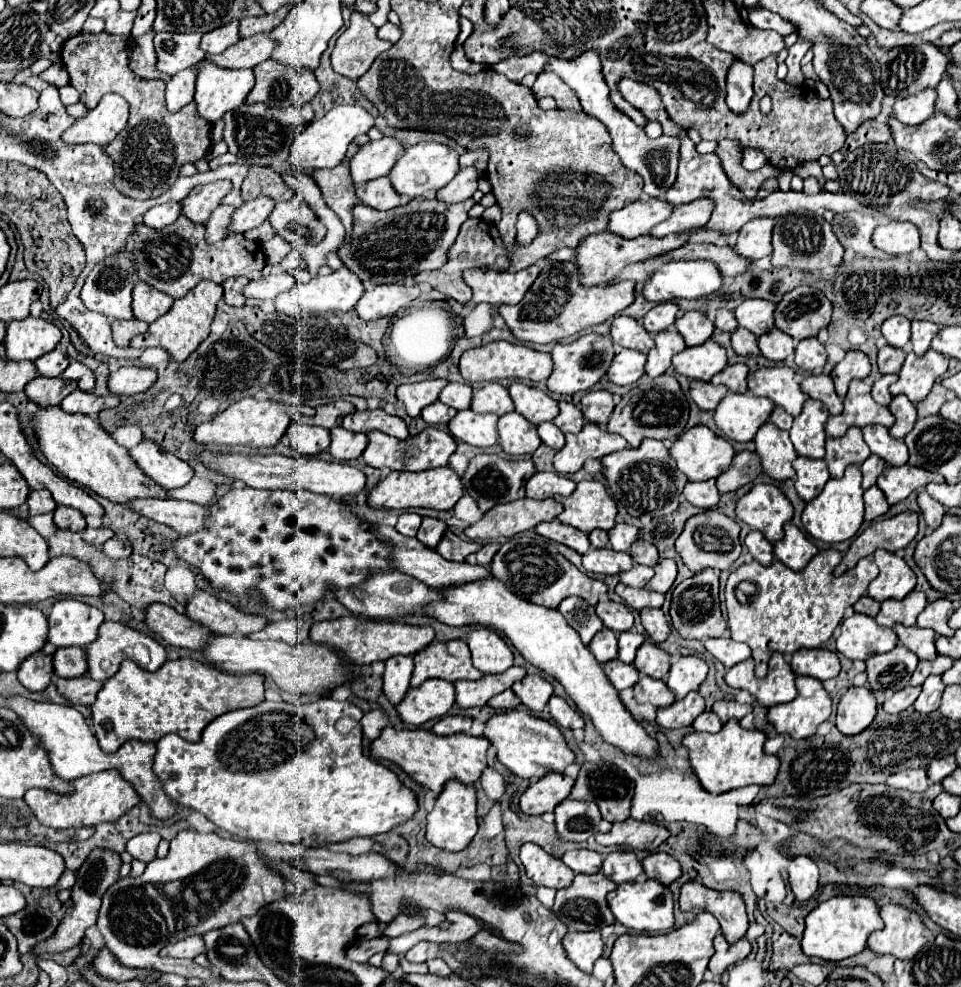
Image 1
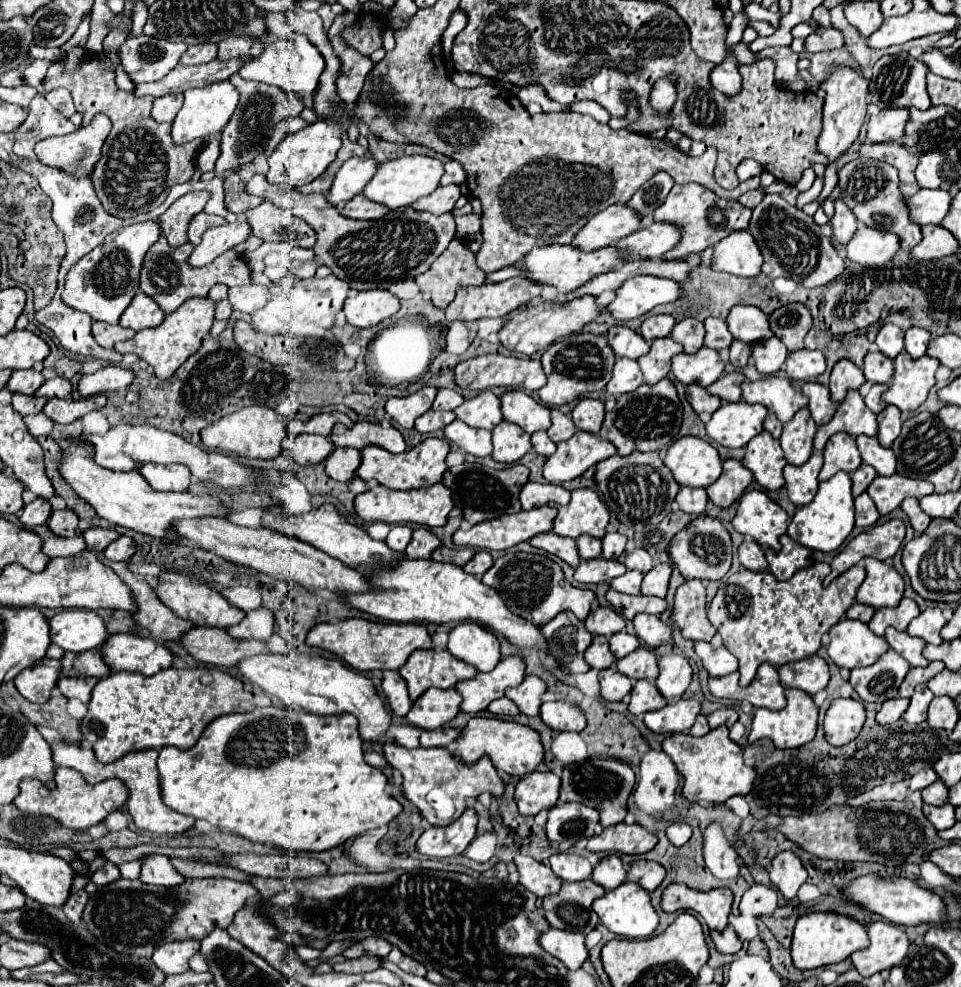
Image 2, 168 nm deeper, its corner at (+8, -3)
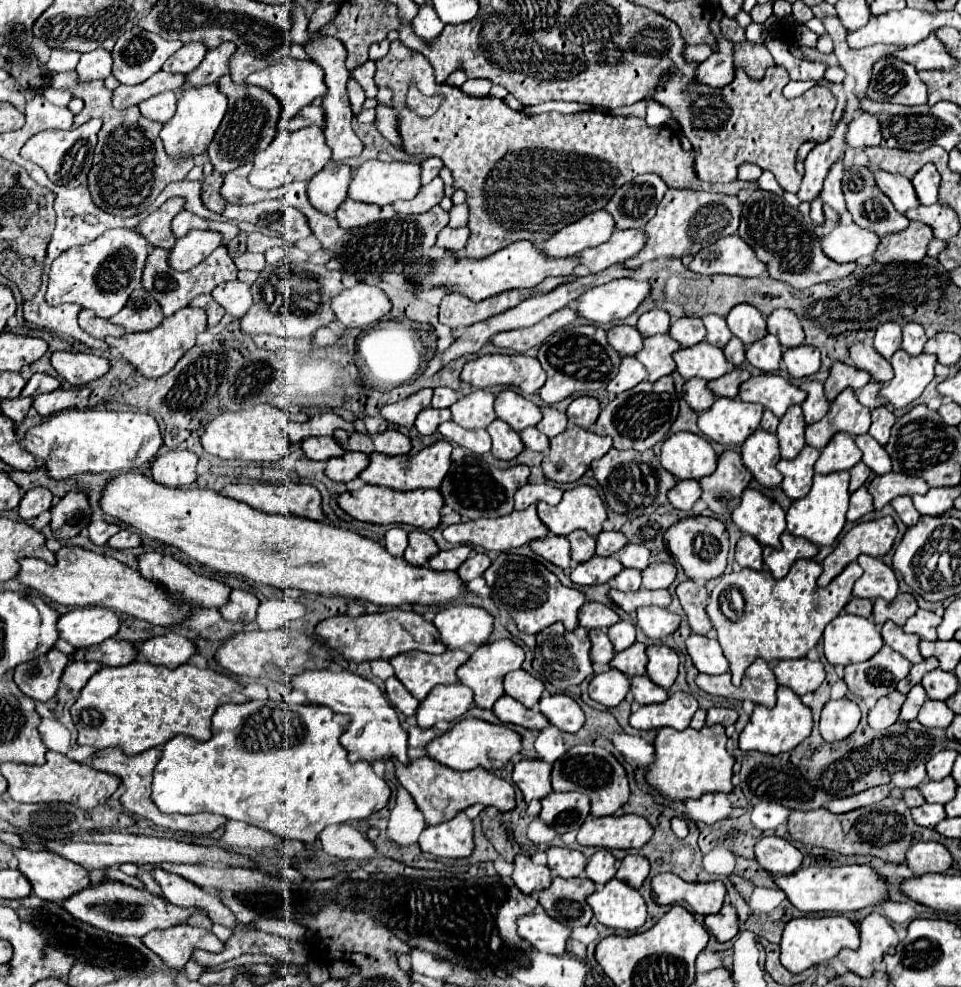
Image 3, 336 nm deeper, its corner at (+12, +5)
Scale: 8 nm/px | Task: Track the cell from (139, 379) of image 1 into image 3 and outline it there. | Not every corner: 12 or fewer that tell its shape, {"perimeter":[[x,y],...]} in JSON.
{"perimeter":[[54,352],[54,370],[72,386],[84,386],[110,370],[106,358]]}

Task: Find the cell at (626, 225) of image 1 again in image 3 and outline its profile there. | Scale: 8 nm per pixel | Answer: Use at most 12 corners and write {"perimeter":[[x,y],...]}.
{"perimeter":[[596,210],[552,234],[540,246],[568,258],[612,236],[612,216]]}

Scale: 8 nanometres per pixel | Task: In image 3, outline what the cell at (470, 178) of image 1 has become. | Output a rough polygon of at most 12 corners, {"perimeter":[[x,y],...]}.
{"perimeter":[[434,178],[406,202],[398,214],[424,214],[444,198],[444,182]]}

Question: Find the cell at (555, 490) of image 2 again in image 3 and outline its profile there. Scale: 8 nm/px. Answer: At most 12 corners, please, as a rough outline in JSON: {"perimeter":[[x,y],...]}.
{"perimeter":[[526,484],[516,492],[514,508],[536,502],[556,506],[562,490],[554,484]]}

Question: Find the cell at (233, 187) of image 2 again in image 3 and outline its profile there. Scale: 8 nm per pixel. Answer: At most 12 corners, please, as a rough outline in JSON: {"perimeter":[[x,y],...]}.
{"perimeter":[[218,172],[202,180],[202,204],[210,212],[224,210]]}

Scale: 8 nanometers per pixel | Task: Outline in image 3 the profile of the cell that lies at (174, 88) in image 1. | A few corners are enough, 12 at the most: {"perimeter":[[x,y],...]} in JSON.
{"perimeter":[[162,92],[138,108],[144,118],[166,124],[176,112],[176,94]]}

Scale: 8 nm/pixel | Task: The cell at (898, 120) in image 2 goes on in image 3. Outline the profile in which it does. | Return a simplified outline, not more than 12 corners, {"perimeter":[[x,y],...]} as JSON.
{"perimeter":[[874,116],[850,122],[846,144],[850,148],[878,146],[880,122]]}

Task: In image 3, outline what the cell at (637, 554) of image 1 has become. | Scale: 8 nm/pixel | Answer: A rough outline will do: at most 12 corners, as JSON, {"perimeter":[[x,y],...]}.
{"perimeter":[[626,544],[616,558],[626,568],[644,570],[650,550],[644,544]]}

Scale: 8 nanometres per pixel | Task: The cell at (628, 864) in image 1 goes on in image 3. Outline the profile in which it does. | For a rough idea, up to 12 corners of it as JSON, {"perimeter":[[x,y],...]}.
{"perimeter":[[598,850],[586,864],[586,876],[604,886],[618,862],[610,850]]}

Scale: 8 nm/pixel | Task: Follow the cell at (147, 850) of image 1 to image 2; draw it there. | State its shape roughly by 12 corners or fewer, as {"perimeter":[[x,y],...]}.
{"perimeter":[[148,854],[142,860],[142,882],[176,886],[184,876],[168,856]]}

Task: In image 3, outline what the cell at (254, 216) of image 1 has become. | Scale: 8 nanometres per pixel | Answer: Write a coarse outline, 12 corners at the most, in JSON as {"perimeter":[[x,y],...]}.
{"perimeter":[[192,230],[176,240],[170,268],[198,266],[220,246],[220,234]]}

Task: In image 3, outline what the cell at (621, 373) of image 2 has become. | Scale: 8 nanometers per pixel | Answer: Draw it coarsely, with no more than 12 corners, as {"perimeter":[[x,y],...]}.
{"perimeter":[[624,356],[616,380],[606,386],[620,394],[646,380],[634,356]]}

